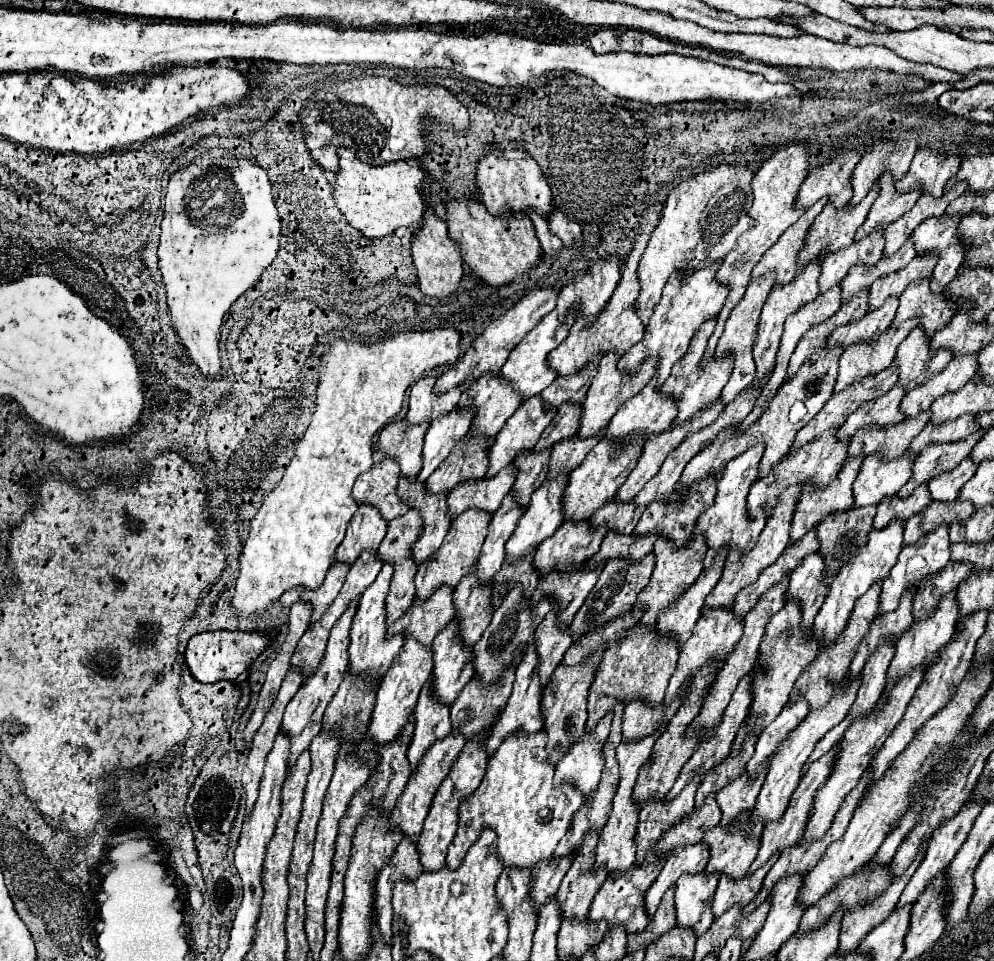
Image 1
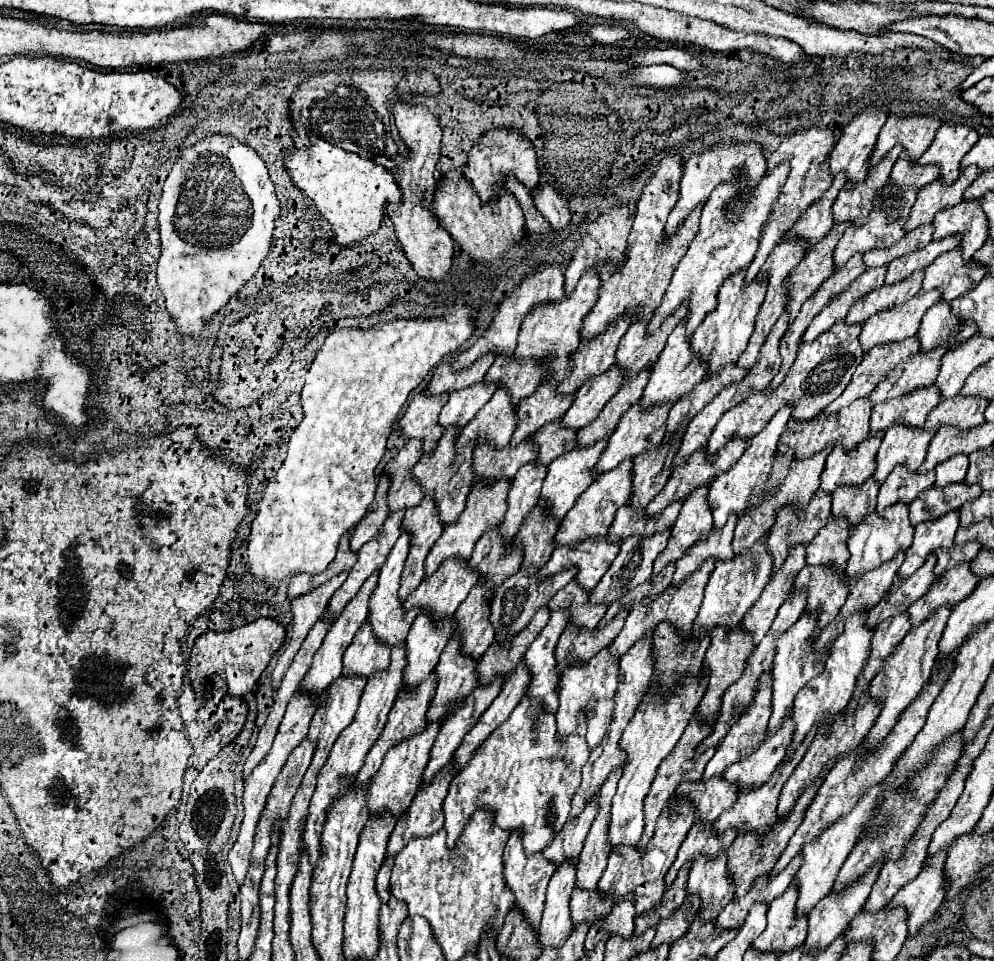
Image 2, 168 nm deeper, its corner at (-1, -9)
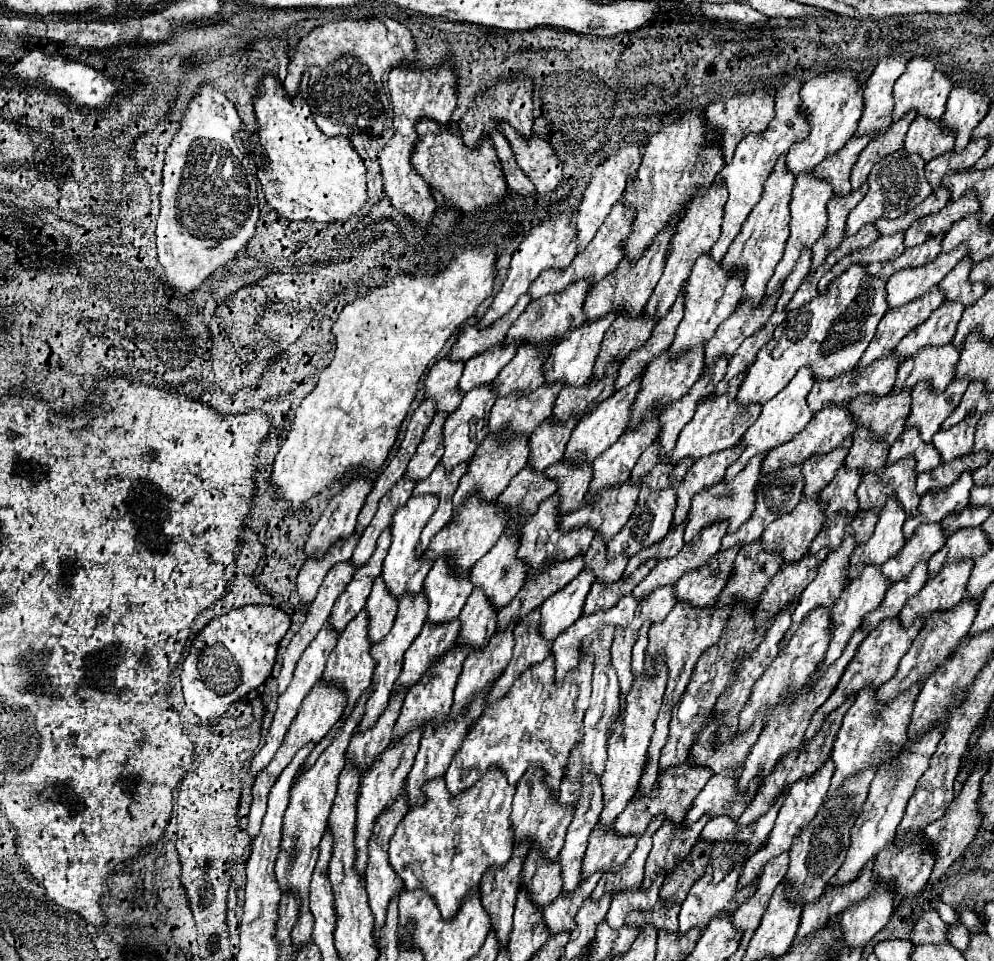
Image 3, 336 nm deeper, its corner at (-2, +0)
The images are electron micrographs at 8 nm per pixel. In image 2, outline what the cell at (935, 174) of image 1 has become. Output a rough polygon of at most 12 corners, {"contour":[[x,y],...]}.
{"contour":[[942,122],[918,164],[952,184],[976,144],[972,126]]}

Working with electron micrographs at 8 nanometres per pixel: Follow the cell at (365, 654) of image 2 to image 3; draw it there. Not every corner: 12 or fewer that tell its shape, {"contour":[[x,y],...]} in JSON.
{"contour":[[381,577],[373,583],[365,611],[369,641],[391,631],[397,599]]}

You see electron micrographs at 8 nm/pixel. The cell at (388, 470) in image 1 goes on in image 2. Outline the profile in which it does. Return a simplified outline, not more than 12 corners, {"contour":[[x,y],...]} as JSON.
{"contour":[[412,438],[386,464],[392,484],[388,506],[404,510],[424,498],[412,476],[422,440]]}

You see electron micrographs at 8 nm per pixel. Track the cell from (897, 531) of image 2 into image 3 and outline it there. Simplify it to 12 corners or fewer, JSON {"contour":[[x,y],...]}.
{"contour":[[911,457],[865,475],[859,509],[879,515],[891,495],[907,517],[919,505]]}

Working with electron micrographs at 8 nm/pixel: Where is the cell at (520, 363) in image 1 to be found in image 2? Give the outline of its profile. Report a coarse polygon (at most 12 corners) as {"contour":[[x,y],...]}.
{"contour":[[590,266],[572,294],[536,304],[522,320],[516,358],[552,358],[546,378],[562,382],[598,302]]}

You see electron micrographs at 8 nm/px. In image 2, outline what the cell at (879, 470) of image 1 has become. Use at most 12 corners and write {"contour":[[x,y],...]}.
{"contour":[[892,424],[878,450],[874,478],[892,466],[918,470],[934,432]]}

